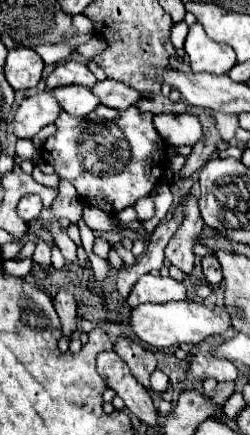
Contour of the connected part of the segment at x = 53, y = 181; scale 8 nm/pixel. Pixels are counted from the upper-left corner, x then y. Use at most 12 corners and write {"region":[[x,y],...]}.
{"region":[[35,164],[33,178],[49,188],[59,186],[59,176],[43,174]]}

